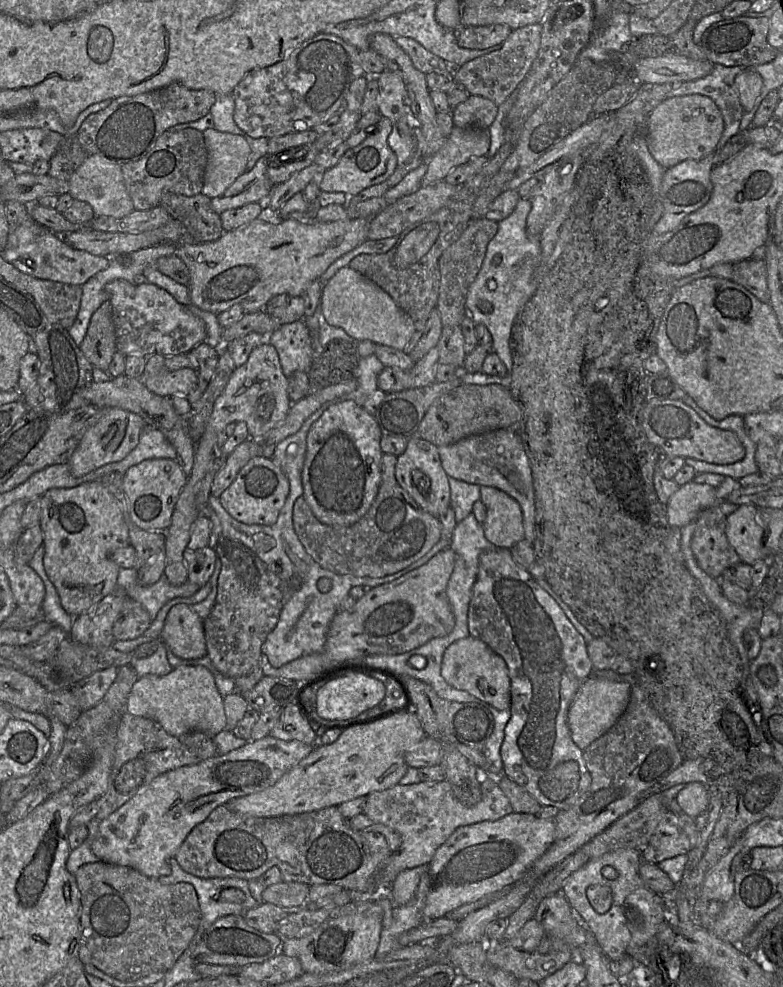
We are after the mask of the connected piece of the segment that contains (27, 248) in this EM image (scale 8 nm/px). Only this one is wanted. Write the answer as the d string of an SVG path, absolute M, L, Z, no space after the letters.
M31 217L14 228L9 235L7 247L16 248L21 260L29 259L29 268L32 273L24 272L25 274L71 285L82 286L96 273L106 269L110 260L110 257L95 256L70 247L57 234L40 226Z

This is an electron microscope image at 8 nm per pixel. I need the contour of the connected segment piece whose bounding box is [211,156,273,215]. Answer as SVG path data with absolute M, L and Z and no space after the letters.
M264 156L251 170L239 176L222 195L211 199L212 209L220 215L226 210L249 203L265 203L272 187L273 184L267 175L267 156Z

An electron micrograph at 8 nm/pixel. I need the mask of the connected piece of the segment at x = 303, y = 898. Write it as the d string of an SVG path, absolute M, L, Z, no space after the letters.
M285 882L265 887L262 902L271 903L286 910L294 910L307 905L310 886L301 882Z

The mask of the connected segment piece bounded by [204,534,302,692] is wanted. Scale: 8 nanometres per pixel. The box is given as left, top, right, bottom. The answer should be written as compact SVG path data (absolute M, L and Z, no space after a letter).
M222 534L218 538L215 550L221 559L222 567L214 606L204 620L207 656L221 674L234 681L236 691L246 692L264 677L260 666L262 644L275 628L283 606L299 589L302 581L299 577L282 577L242 542Z

